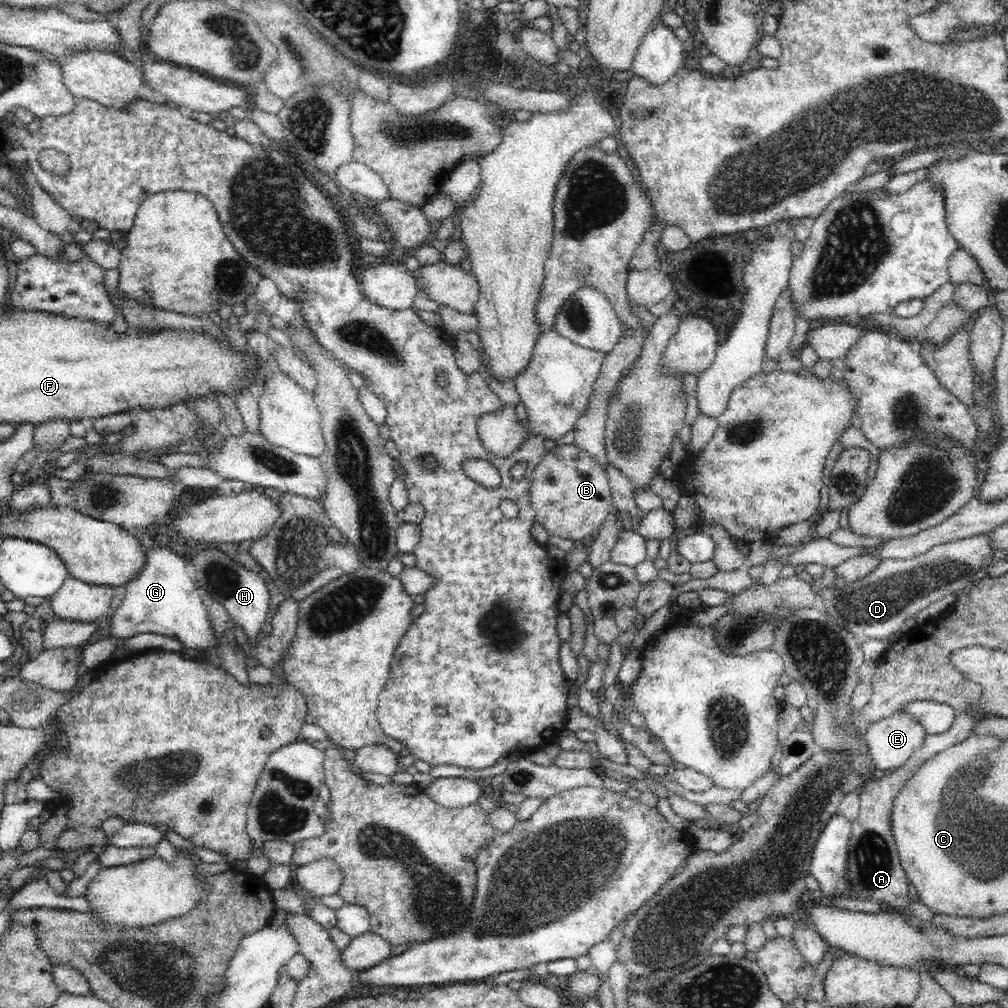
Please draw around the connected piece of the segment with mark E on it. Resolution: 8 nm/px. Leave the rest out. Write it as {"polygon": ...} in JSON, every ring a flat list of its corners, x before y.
{"polygon":[[898,712,877,720,863,734,867,756,881,774,904,766,920,750,924,739,921,724]]}

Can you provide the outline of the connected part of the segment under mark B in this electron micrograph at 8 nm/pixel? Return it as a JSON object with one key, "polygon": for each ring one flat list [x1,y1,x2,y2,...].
{"polygon":[[576,444,556,446,547,452,532,474,529,492,535,522,562,540,588,542,592,532,599,530,614,510,605,468]]}

